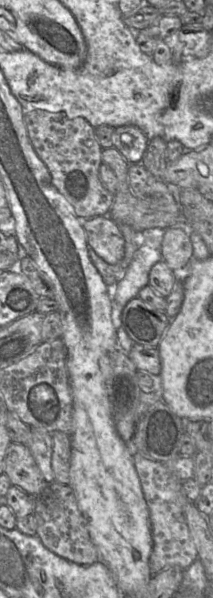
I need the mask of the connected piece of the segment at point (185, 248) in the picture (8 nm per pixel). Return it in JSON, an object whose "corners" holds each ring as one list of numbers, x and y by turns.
{"corners":[[184,226,165,229,162,240,162,260,173,271,184,267,191,259,193,246,189,231]]}

